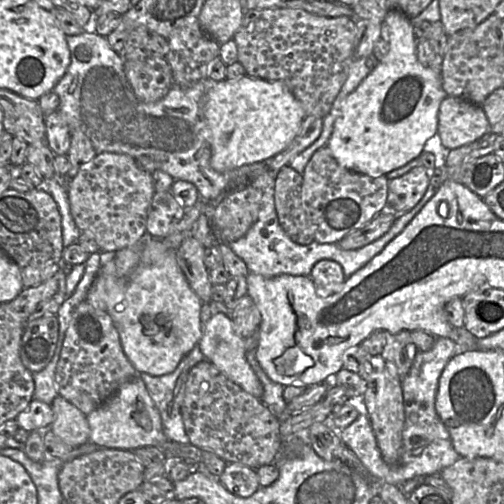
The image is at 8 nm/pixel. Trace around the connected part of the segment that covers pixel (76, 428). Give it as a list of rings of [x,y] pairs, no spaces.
[[[60,394],[52,404],[54,420],[50,426],[52,432],[65,444],[77,448],[90,442],[90,428],[81,410]]]

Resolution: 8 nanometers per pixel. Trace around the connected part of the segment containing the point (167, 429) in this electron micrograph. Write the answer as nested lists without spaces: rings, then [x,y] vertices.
[[[197,344],[169,374],[152,376],[138,373],[159,411],[164,434],[169,441],[189,444],[181,415],[185,387],[190,370],[199,362],[206,360]]]

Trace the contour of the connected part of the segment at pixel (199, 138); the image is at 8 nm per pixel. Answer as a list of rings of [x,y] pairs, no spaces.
[[[84,31],[78,35],[67,35],[71,61],[64,76],[58,81],[53,91],[59,96],[60,112],[70,131],[82,131],[91,141],[96,154],[103,152],[131,156],[143,170],[153,173],[162,170],[174,180],[183,180],[195,185],[200,198],[204,201],[219,203],[239,177],[248,171],[263,170],[265,163],[258,162],[244,165],[227,172],[218,172],[211,167],[210,143],[203,136],[201,119],[202,98],[206,90],[220,81],[205,78],[188,88],[173,84],[161,100],[153,103],[140,101],[134,94],[124,71],[124,58],[109,45],[106,37],[95,32]]]

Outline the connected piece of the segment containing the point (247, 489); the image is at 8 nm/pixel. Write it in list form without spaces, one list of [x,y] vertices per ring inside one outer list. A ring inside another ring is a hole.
[[[227,463],[218,480],[230,493],[242,498],[260,487],[256,469],[237,463]]]

